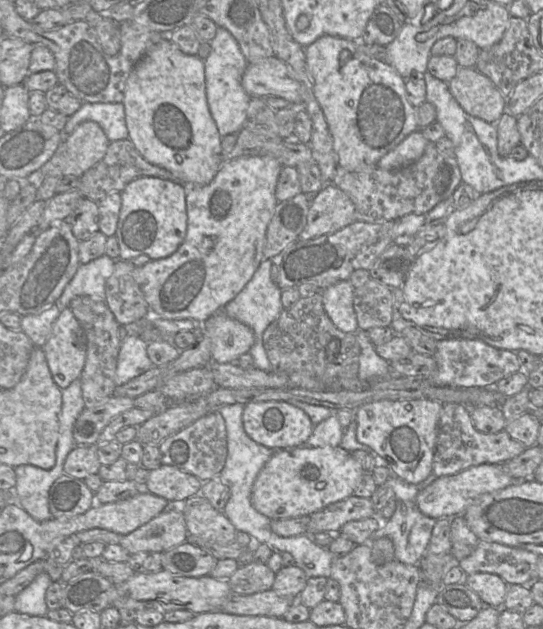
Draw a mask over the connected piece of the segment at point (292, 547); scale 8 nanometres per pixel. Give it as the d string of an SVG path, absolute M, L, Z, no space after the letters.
M301 534L301 535L296 535L296 536L290 536L290 537L285 537L285 540L281 539L278 541L279 536L269 536L269 546L271 546L275 551L278 552L289 552L295 559L295 565L300 567L307 575L308 578L310 577L326 577L329 578L331 577L331 566L336 558L336 556L341 556L341 555L335 555L333 552L331 552L328 548L323 548L319 546L313 538L309 534Z

